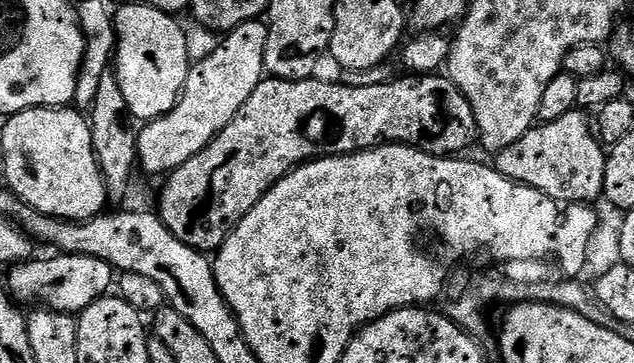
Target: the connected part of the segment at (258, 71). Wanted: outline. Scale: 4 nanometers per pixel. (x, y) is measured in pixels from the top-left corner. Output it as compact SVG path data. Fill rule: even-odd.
M263 19L239 24L219 41L208 58L189 67L180 101L166 115L147 121L139 129L136 154L141 169L161 174L174 171L182 162L194 158L194 154L202 151L236 117L246 98L250 98L265 79L267 32Z

